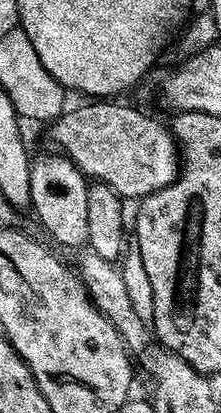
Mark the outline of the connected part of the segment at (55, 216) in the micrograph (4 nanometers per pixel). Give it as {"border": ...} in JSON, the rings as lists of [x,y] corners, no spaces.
{"border":[[[62,154],[55,156],[35,156],[31,162],[29,190],[31,208],[39,219],[39,224],[59,244],[75,248],[87,244],[89,221],[87,215],[88,177],[79,171],[73,161]]]}

